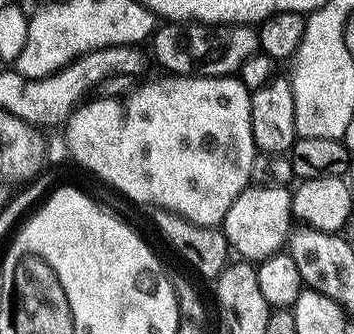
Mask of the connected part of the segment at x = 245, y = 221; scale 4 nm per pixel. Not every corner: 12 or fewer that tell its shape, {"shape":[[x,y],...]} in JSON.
{"shape":[[249,185],[222,224],[229,248],[259,261],[287,244],[292,191]]}

